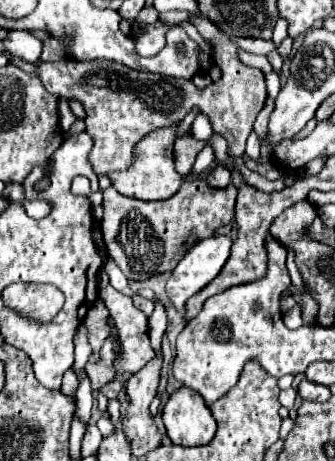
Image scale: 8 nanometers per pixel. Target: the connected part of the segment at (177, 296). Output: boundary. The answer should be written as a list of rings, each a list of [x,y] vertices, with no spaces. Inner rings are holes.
[[[212,236],[196,242],[172,270],[166,282],[166,294],[180,314],[186,300],[218,276],[230,256],[230,246],[232,240],[228,236]]]

